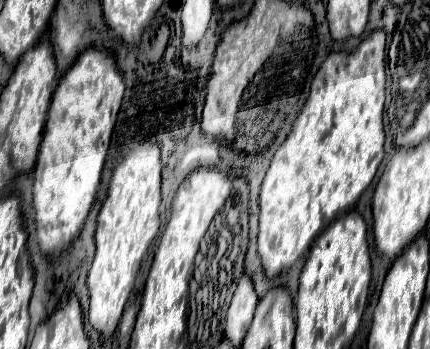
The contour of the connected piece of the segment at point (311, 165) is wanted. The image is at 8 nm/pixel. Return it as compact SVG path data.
M376 30L355 51L333 52L327 56L326 62L320 66L312 80L310 96L298 114L292 132L276 150L260 190L258 254L268 278L276 278L284 270L290 270L296 260L310 250L318 234L328 224L332 224L334 218L348 212L346 208L354 206L362 192L370 186L385 154L386 136L382 124L386 100L385 50L386 33L384 30Z

